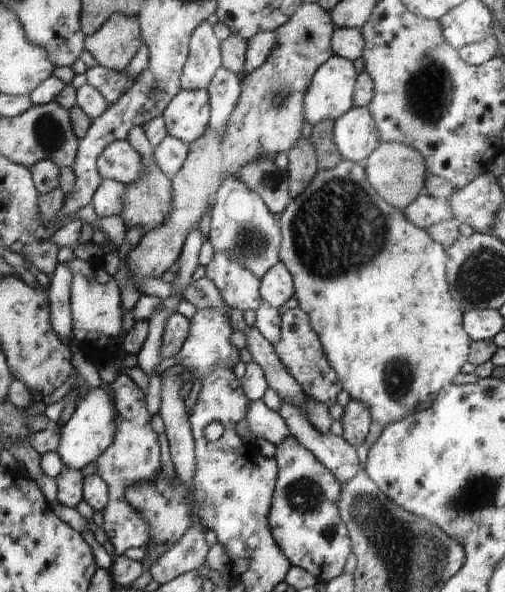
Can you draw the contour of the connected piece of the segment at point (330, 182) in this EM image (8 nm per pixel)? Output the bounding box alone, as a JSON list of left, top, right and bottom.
[278,159,472,427]

